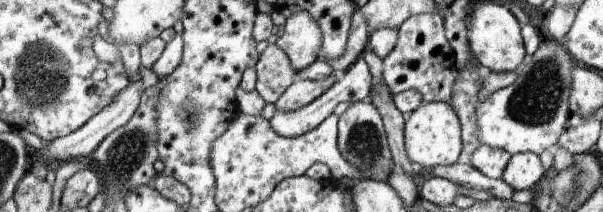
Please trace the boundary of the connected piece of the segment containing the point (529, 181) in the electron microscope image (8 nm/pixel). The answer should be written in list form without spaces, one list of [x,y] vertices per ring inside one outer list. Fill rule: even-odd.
[[[518,153],[511,155],[501,179],[516,191],[533,189],[542,176],[545,170],[537,154]]]

